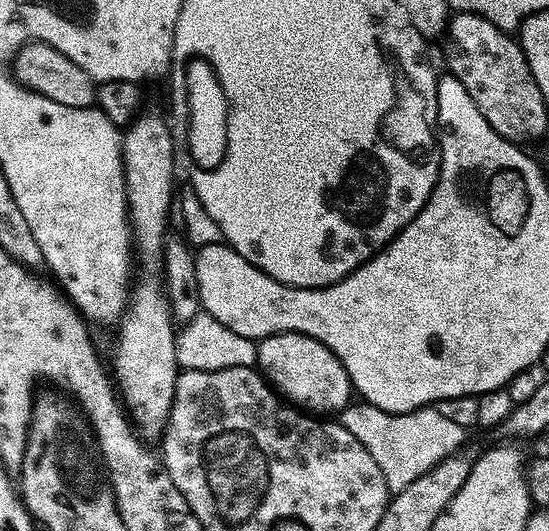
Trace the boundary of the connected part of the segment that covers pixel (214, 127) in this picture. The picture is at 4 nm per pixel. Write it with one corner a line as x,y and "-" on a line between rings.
172,60
174,74
177,78
169,77
168,90
172,93
172,102
180,110
188,110
188,150
192,153
192,166
197,170
216,170
218,164
227,161
227,153
231,149
230,121
231,101
226,87
218,80
218,72
210,65
208,60
200,62
200,66
192,66
192,72
188,76
190,66
178,64
184,60

